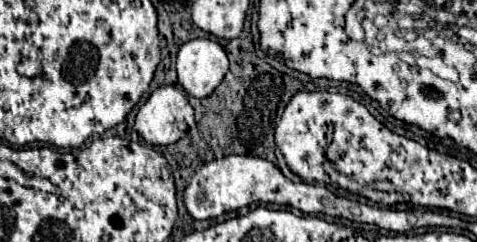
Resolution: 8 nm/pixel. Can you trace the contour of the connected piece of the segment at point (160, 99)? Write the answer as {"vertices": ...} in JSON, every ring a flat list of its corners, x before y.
{"vertices":[[157,87,149,99,145,101,145,105,139,107,137,117,135,117,135,129,137,133,151,145,171,145,175,141,179,141,181,137,187,135,187,131,193,127,195,119,193,119,193,107,187,99,187,95,183,91,179,91,177,87]]}

